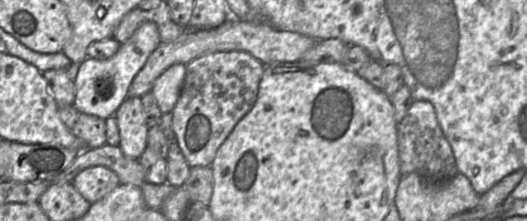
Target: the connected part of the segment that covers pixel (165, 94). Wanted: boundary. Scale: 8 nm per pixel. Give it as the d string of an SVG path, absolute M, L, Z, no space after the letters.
M174 64L165 70L155 81L151 91L162 113L173 111L185 82L186 69L186 64Z

